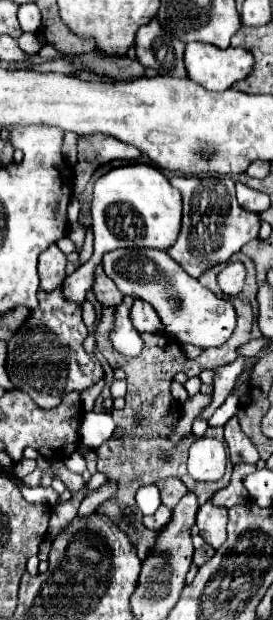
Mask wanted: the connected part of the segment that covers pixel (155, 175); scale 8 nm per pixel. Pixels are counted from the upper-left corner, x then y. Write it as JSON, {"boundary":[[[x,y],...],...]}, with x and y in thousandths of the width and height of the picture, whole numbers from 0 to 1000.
{"boundary":[[[516,263],[421,269],[370,282],[348,295],[333,350],[348,376],[341,415],[311,427],[282,431],[231,456],[238,479],[275,489],[311,485],[319,469],[341,463],[341,437],[392,405],[421,405],[436,398],[612,402],[641,392],[663,366],[663,315],[619,298],[612,285],[568,266]]]}

